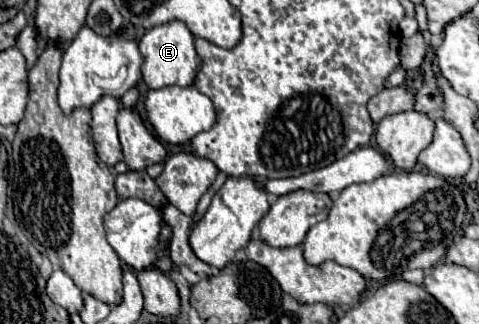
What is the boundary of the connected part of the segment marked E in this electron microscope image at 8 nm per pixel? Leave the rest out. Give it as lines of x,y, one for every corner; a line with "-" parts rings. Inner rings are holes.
171,21
167,25
149,29
139,41
139,51
143,55
141,73
143,73
145,83
151,89
161,89
167,85
179,85
179,87
193,85
199,63
197,63
197,53
193,47
193,35
185,23

